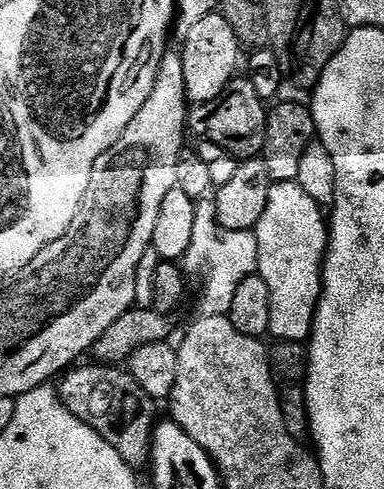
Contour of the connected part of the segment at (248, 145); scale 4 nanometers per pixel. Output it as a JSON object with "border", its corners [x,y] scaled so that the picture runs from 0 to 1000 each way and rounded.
{"border":[[[607,162],[576,198],[534,215],[510,215],[490,233],[490,252],[497,270],[513,272],[513,282],[568,292],[568,301],[578,301],[578,309],[602,321],[643,325],[685,315],[698,227],[701,217],[672,194],[672,186],[661,186],[661,170],[643,162]]]}

